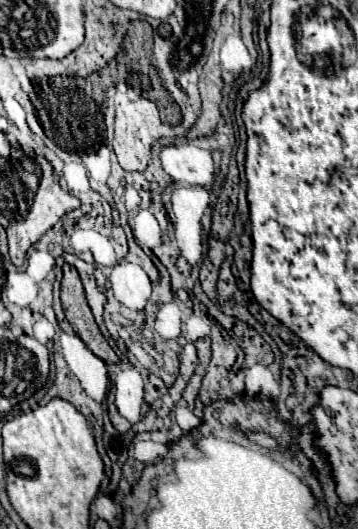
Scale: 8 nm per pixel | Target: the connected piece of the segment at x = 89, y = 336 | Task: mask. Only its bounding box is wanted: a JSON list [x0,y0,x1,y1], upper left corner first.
[60,264,118,362]

